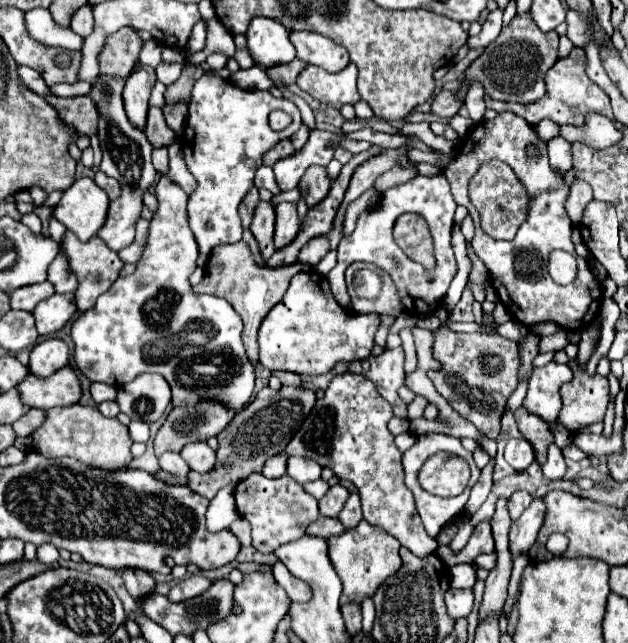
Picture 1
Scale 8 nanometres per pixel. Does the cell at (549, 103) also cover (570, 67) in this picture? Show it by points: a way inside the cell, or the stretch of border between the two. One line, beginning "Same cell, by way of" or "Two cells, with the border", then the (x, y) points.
Same cell, by way of (559, 86)

